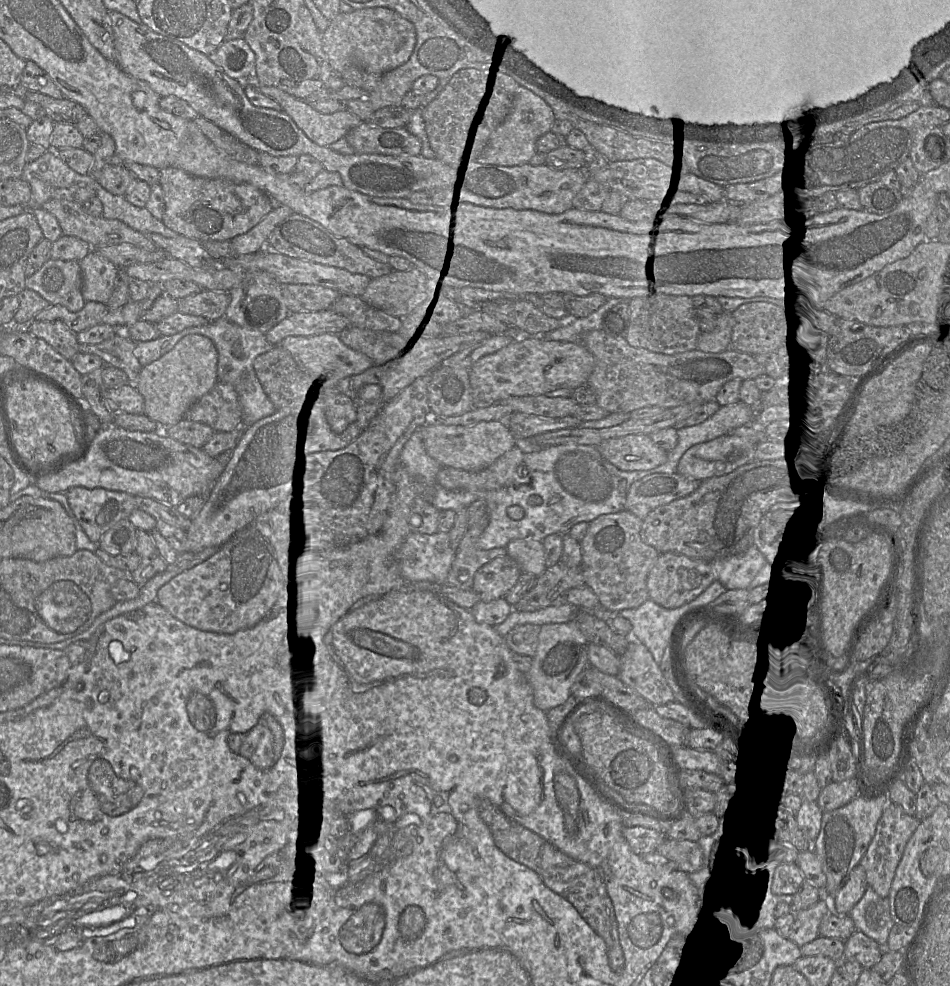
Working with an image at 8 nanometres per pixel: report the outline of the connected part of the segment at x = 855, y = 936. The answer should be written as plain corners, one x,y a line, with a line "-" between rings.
856,930
845,940
844,959
857,961
864,969
871,969
882,953
882,946
860,931

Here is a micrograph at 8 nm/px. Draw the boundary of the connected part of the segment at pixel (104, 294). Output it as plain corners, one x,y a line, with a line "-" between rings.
94,250
79,263
82,273
82,295
85,302
106,304
112,295
119,268

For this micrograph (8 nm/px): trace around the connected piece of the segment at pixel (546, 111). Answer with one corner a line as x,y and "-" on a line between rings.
521,87
519,107
501,127
501,134
489,148
484,159
485,166
516,167
530,164
537,154
539,139
549,132
553,132
556,118
552,108
532,91

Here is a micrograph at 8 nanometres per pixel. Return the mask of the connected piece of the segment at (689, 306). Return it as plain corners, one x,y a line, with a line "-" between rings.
668,294
641,295
627,300
629,321
620,334
635,348
656,353
675,354
695,350
702,333
695,317
693,298

